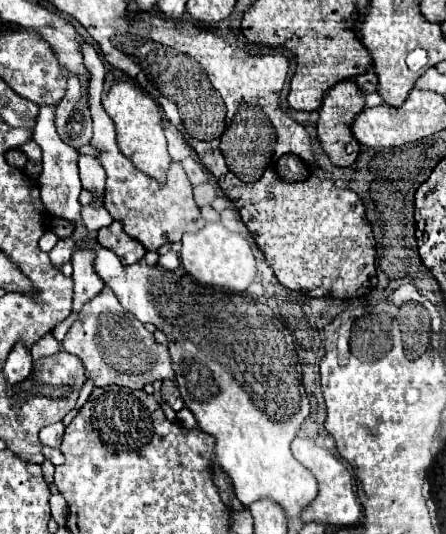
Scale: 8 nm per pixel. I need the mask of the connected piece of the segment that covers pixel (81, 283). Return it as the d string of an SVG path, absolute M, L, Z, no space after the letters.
M76 247L76 251L72 255L72 265L74 265L74 273L72 273L72 279L74 279L74 309L72 309L72 315L62 321L64 331L70 329L70 325L76 319L80 307L86 301L90 301L92 297L96 297L96 293L100 293L100 289L104 287L104 281L100 279L100 275L94 269L94 259L96 259L96 253L88 247Z

